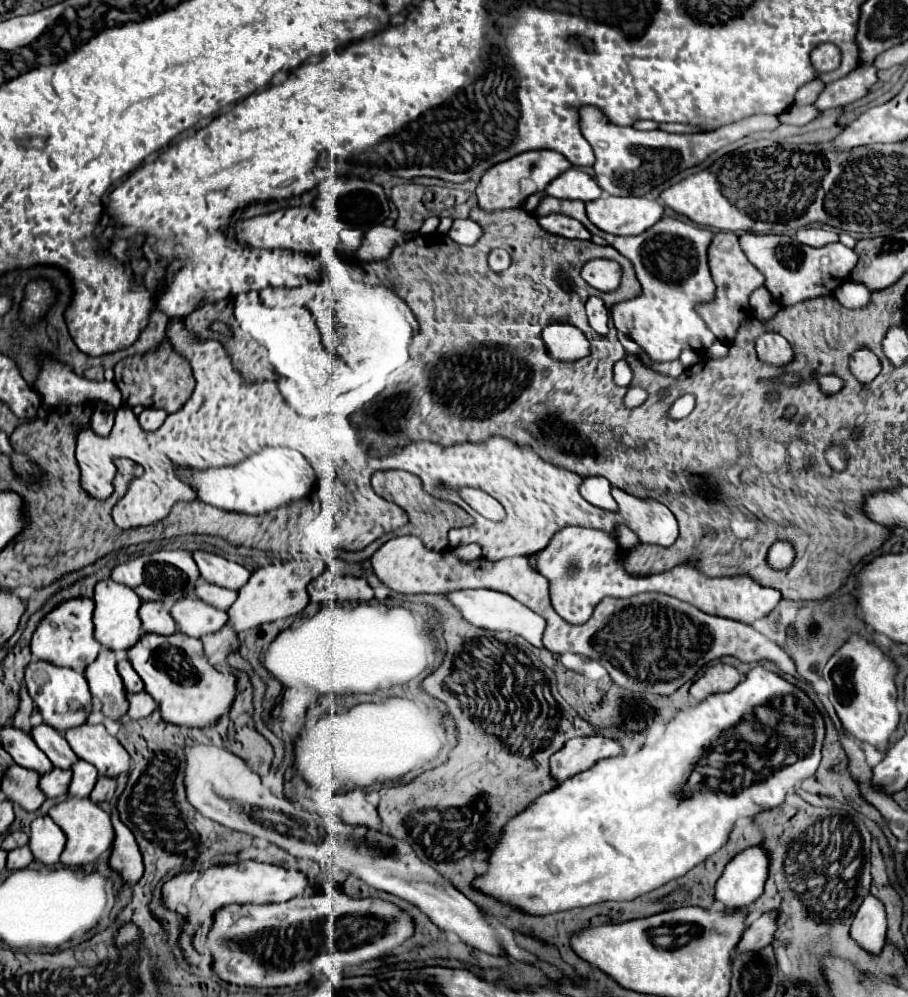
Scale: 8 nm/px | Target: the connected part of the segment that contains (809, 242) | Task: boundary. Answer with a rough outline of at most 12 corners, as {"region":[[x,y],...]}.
{"region":[[802,228],[796,240],[822,248],[836,242],[838,234],[820,228]]}

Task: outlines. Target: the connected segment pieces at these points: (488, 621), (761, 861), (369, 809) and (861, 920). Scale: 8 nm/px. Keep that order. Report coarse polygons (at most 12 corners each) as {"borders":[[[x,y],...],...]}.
{"borders":[[[496,590],[444,596],[484,630],[508,630],[542,648],[546,620]],[[740,852],[716,882],[726,910],[746,910],[762,894],[768,856]],[[364,790],[336,794],[332,810],[350,826],[382,832]],[[868,894],[850,936],[870,954],[886,944],[886,912]]]}

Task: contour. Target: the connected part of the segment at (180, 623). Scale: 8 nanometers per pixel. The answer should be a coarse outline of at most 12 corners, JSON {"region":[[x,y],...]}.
{"region":[[196,596],[172,606],[176,628],[192,638],[220,630],[228,614]]}

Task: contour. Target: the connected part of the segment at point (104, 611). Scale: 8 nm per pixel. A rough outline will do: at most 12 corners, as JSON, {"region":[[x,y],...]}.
{"region":[[106,578],[92,600],[94,636],[128,650],[142,634],[140,598]]}

